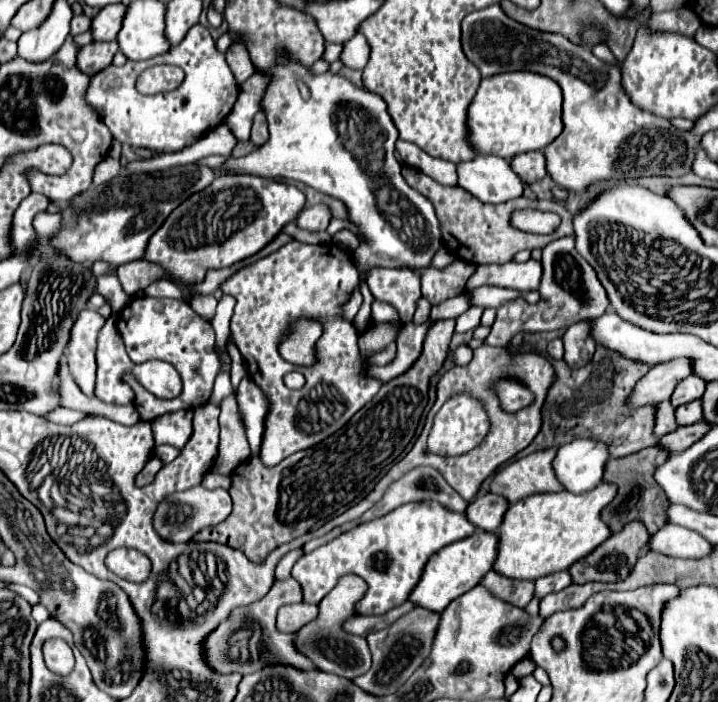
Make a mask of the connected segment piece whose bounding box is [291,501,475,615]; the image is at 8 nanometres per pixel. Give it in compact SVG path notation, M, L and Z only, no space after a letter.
M437 501L407 503L379 519L361 523L351 531L341 533L337 539L311 553L305 553L293 565L291 577L301 585L303 603L319 605L321 599L337 585L339 577L355 573L367 583L363 599L356 604L356 613L383 615L409 599L433 553L473 533L475 525L465 517L465 513L453 513Z

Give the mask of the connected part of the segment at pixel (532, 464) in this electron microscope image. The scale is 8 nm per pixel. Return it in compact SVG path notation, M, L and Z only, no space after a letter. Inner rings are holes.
M549 447L505 465L491 481L491 493L503 495L509 503L517 503L535 493L561 491L563 485L553 471L555 455L557 447Z

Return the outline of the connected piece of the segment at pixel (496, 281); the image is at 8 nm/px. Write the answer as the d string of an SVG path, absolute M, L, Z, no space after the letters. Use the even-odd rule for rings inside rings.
M529 259L527 263L503 263L503 265L477 265L469 277L465 289L477 289L481 285L509 287L517 291L537 291L541 279L541 263Z

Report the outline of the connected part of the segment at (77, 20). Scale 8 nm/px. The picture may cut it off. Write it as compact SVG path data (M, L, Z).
M75 15L73 21L71 21L71 33L73 35L79 35L79 33L85 33L87 29L91 27L91 19L87 15Z

